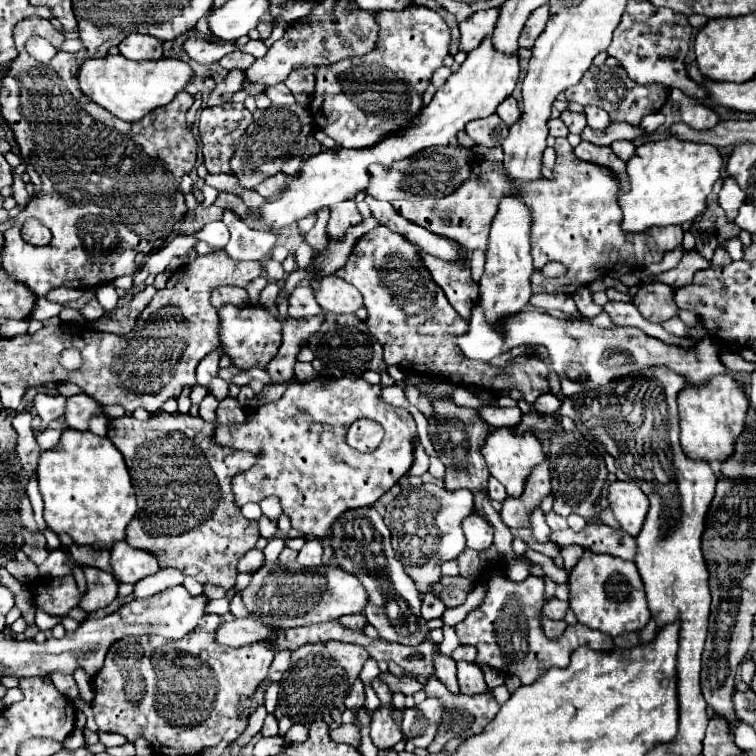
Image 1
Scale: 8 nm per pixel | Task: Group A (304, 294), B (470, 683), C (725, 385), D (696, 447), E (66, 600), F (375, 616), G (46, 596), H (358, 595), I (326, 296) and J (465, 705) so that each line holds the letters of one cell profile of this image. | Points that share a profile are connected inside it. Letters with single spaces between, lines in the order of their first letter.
A
B
C D
E G
F
H
I
J

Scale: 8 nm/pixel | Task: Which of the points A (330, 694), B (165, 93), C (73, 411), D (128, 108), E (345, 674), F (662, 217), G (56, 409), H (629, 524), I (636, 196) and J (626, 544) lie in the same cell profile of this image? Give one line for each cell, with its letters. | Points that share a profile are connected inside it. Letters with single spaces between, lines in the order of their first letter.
A E
B D
C
F I
G
H
J

